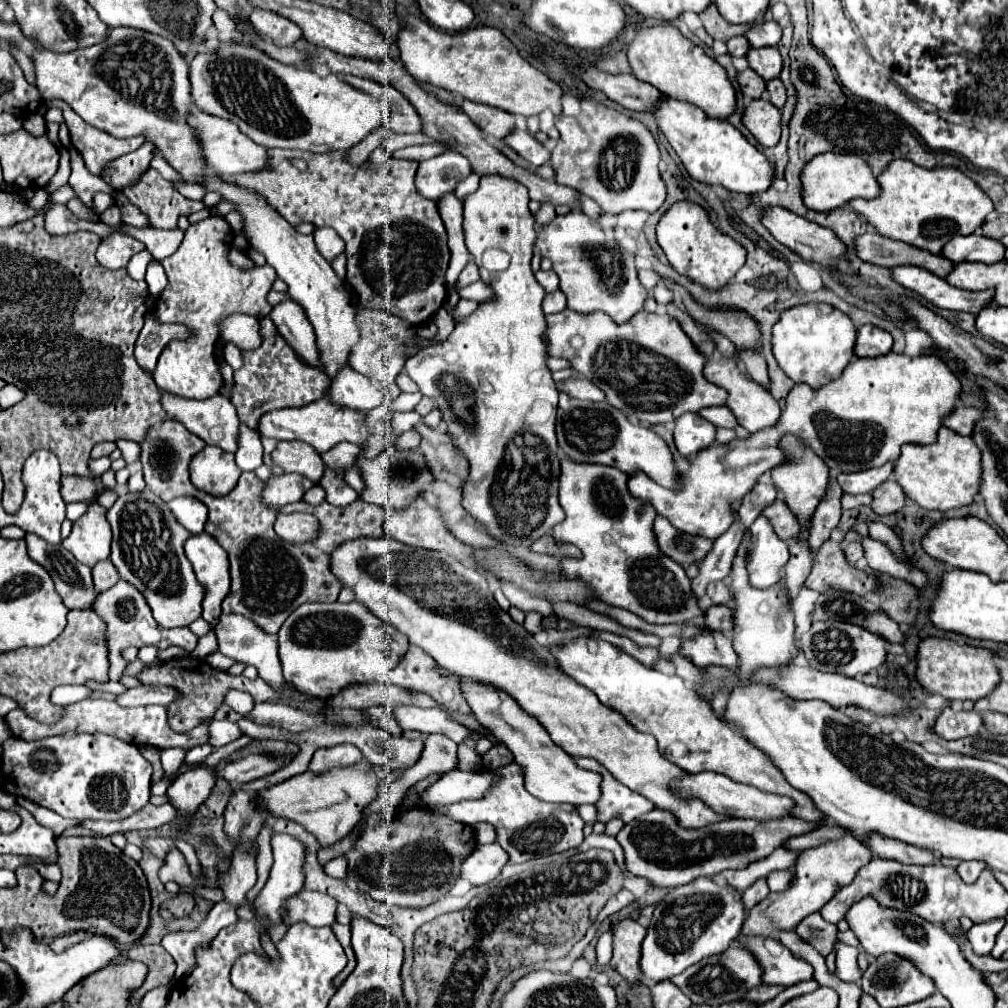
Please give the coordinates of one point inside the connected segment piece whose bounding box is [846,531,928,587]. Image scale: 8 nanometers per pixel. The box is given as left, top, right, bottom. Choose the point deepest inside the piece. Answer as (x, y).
(879, 558)

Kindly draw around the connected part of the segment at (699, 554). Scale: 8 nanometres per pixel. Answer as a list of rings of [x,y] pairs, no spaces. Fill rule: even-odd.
[[[660,515],[654,521],[654,531],[662,553],[678,561],[682,567],[690,565],[690,561],[704,559],[712,545],[712,541],[706,541],[704,537],[692,537],[674,529],[670,521],[666,521],[666,517],[660,517]]]

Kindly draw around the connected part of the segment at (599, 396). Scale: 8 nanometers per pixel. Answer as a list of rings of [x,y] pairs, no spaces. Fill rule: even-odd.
[[[584,377],[564,381],[560,391],[566,391],[570,397],[576,397],[576,399],[588,399],[588,401],[604,401],[606,399],[604,391],[598,389],[592,381],[584,379]]]

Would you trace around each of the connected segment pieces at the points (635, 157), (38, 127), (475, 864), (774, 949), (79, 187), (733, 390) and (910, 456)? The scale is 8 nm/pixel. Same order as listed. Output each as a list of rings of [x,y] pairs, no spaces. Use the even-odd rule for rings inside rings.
[[[588,99],[582,101],[582,111],[580,115],[572,117],[572,115],[556,115],[556,129],[560,131],[560,139],[556,143],[556,147],[552,149],[552,157],[550,163],[556,171],[554,181],[560,185],[568,185],[580,193],[584,193],[586,197],[594,199],[604,213],[612,213],[618,215],[626,209],[644,209],[648,213],[654,213],[666,197],[666,187],[664,181],[658,173],[658,161],[660,161],[660,151],[656,145],[654,135],[650,133],[650,129],[640,123],[638,119],[626,117],[624,113],[610,109],[606,105],[598,105],[592,103]],[[602,151],[604,151],[604,179],[600,175],[600,159],[602,159]]]
[[[34,113],[30,117],[24,119],[24,129],[30,131],[32,135],[44,135],[46,133],[46,123],[44,123],[44,117],[40,113]]]
[[[478,845],[474,853],[462,863],[462,877],[472,885],[484,885],[496,879],[502,867],[508,863],[508,853],[498,845]]]
[[[738,937],[736,939],[742,947],[750,949],[758,955],[760,965],[764,967],[764,983],[768,985],[796,985],[800,981],[812,979],[812,967],[806,961],[796,959],[790,955],[780,941],[754,941],[754,937]]]
[[[70,147],[68,153],[70,153],[70,167],[72,167],[70,185],[76,189],[78,199],[84,201],[84,203],[88,205],[88,208],[95,212],[93,208],[94,193],[106,191],[106,194],[111,195],[114,189],[110,187],[108,183],[104,183],[100,177],[92,175],[92,173],[86,169],[86,165],[84,165],[84,161],[82,161],[82,155],[80,155],[74,147]]]
[[[708,359],[706,369],[704,369],[704,375],[706,375],[706,379],[710,379],[712,383],[716,383],[716,385],[720,385],[720,387],[724,387],[724,389],[728,391],[728,403],[726,403],[726,405],[728,405],[730,411],[734,413],[736,421],[738,421],[750,435],[758,433],[762,427],[772,427],[772,425],[776,425],[776,423],[780,421],[782,411],[780,411],[778,403],[772,399],[772,395],[768,393],[768,389],[764,389],[762,385],[758,385],[756,381],[752,381],[746,373],[742,373],[742,371],[734,365],[734,361]]]
[[[946,427],[938,431],[934,445],[902,445],[902,453],[894,465],[894,475],[906,497],[924,509],[948,511],[950,507],[972,505],[982,485],[982,453],[972,437],[962,437]]]

